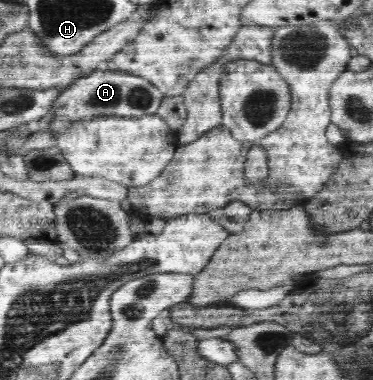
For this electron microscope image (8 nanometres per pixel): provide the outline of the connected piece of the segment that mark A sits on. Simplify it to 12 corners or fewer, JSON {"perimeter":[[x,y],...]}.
{"perimeter":[[96,69],[63,87],[49,131],[98,116],[157,113],[152,82]]}

